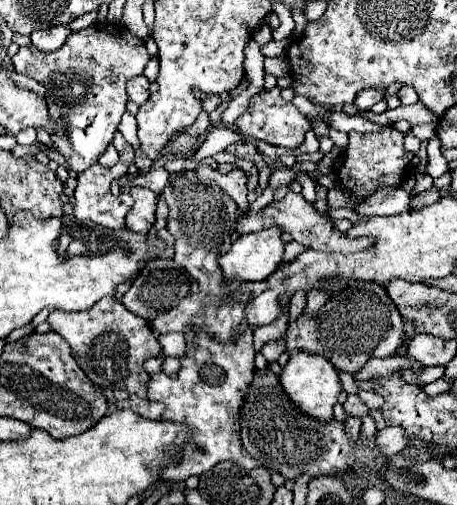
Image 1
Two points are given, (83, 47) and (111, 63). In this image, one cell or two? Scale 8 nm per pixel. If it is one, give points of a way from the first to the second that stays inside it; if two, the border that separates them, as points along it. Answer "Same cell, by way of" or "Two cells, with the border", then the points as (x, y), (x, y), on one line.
Same cell, by way of (102, 59)

